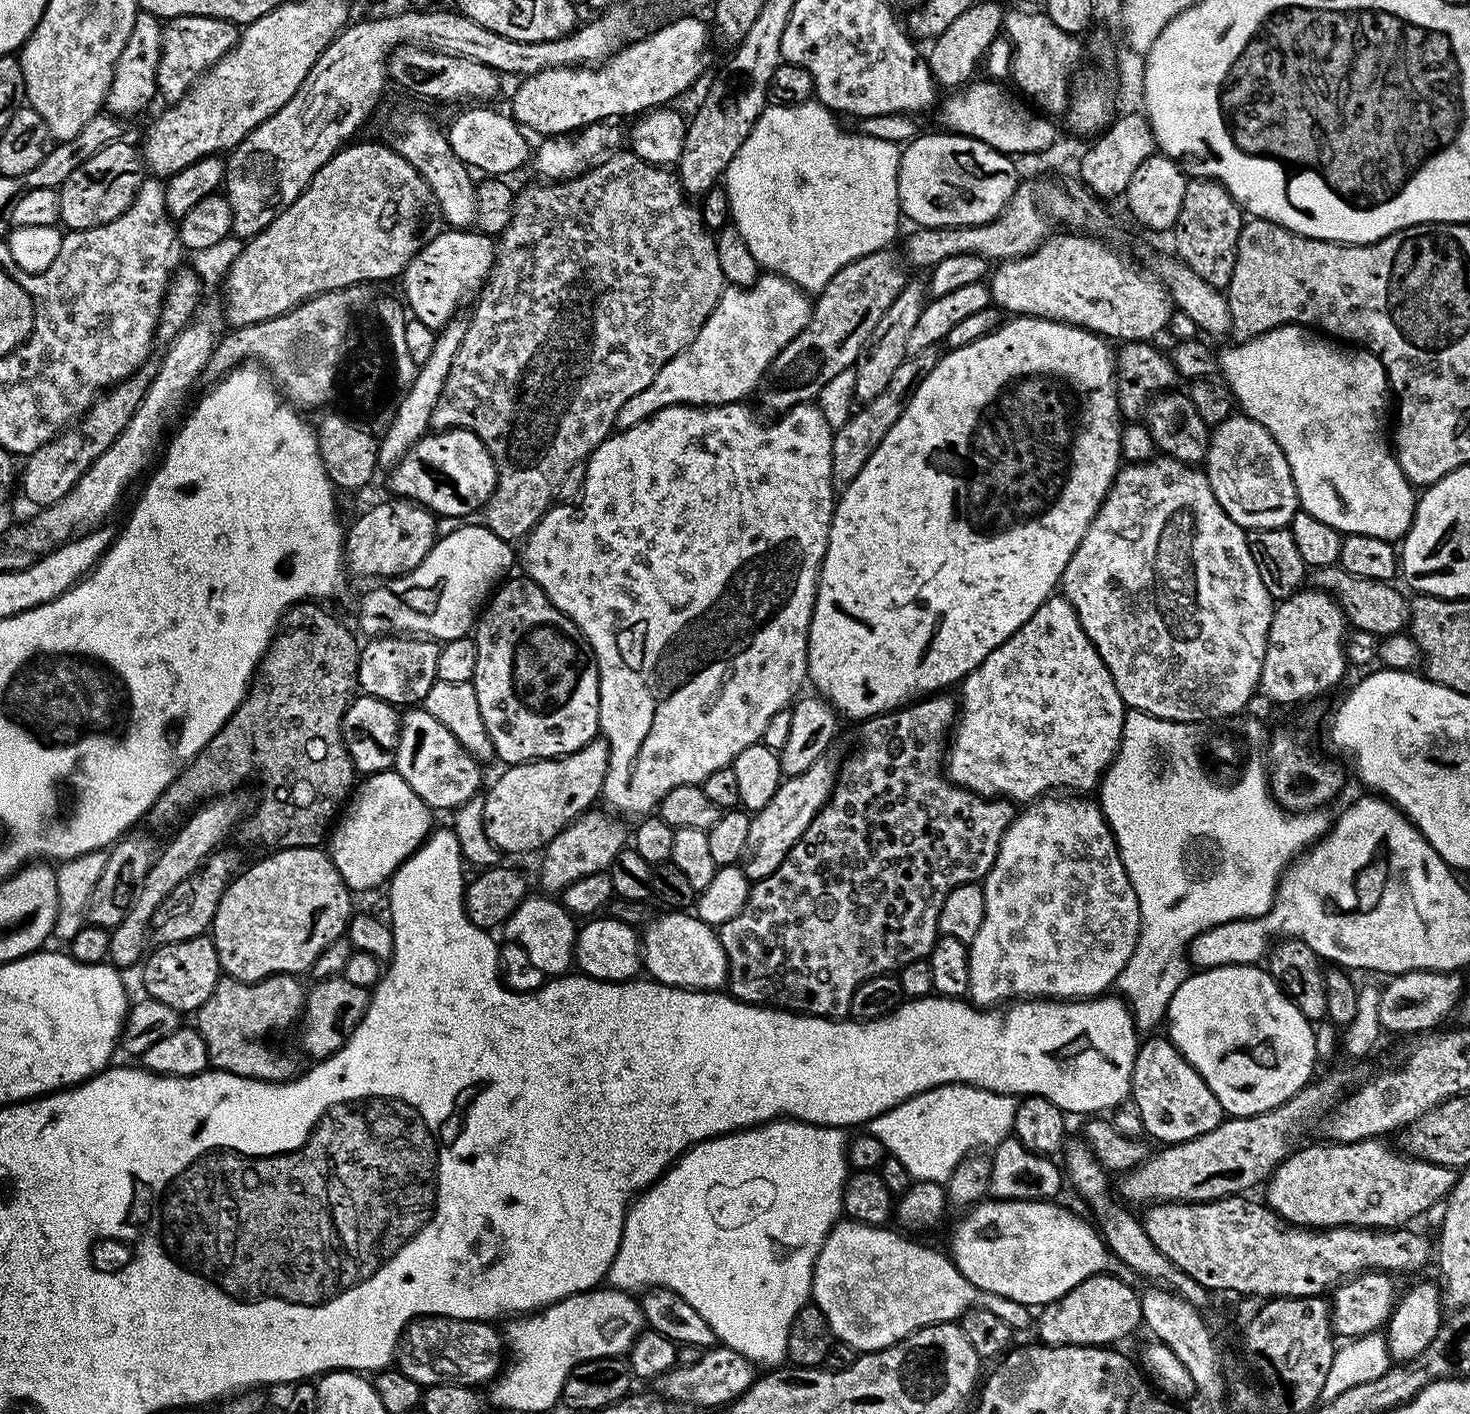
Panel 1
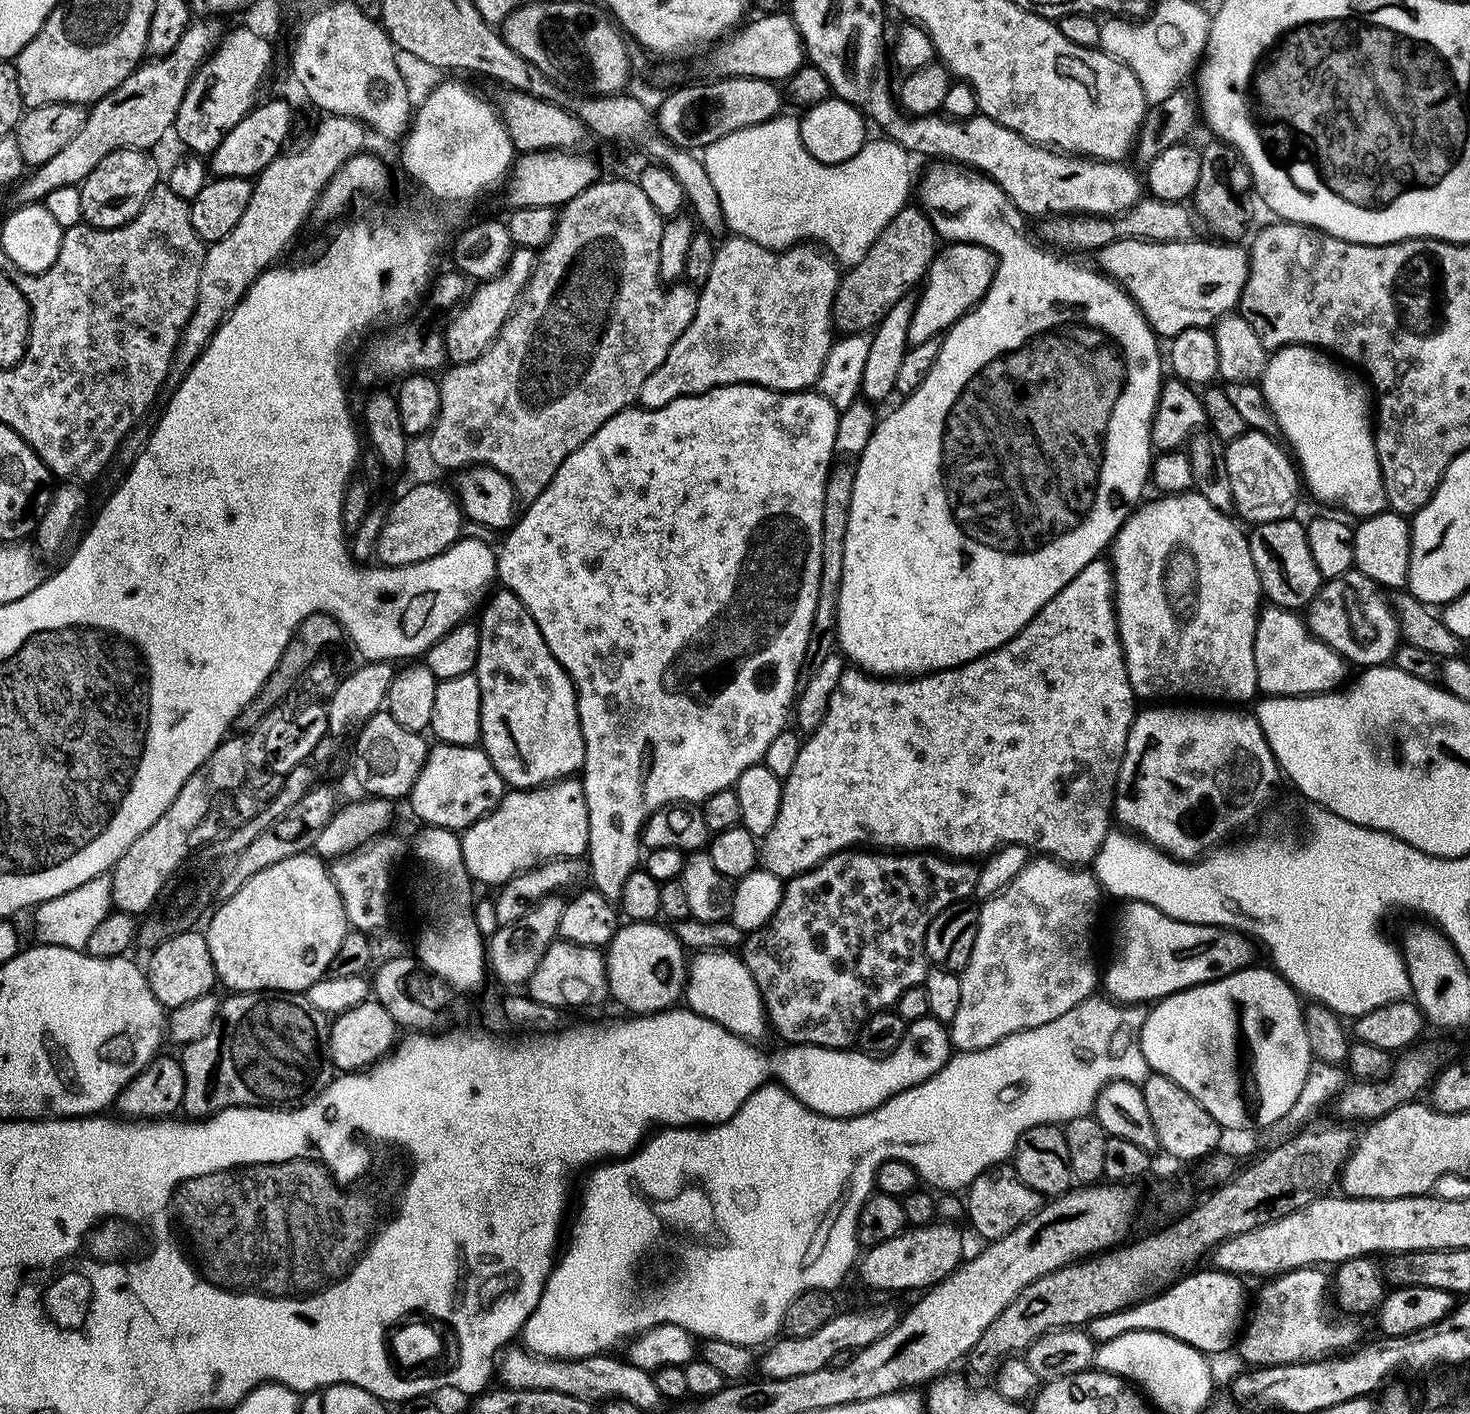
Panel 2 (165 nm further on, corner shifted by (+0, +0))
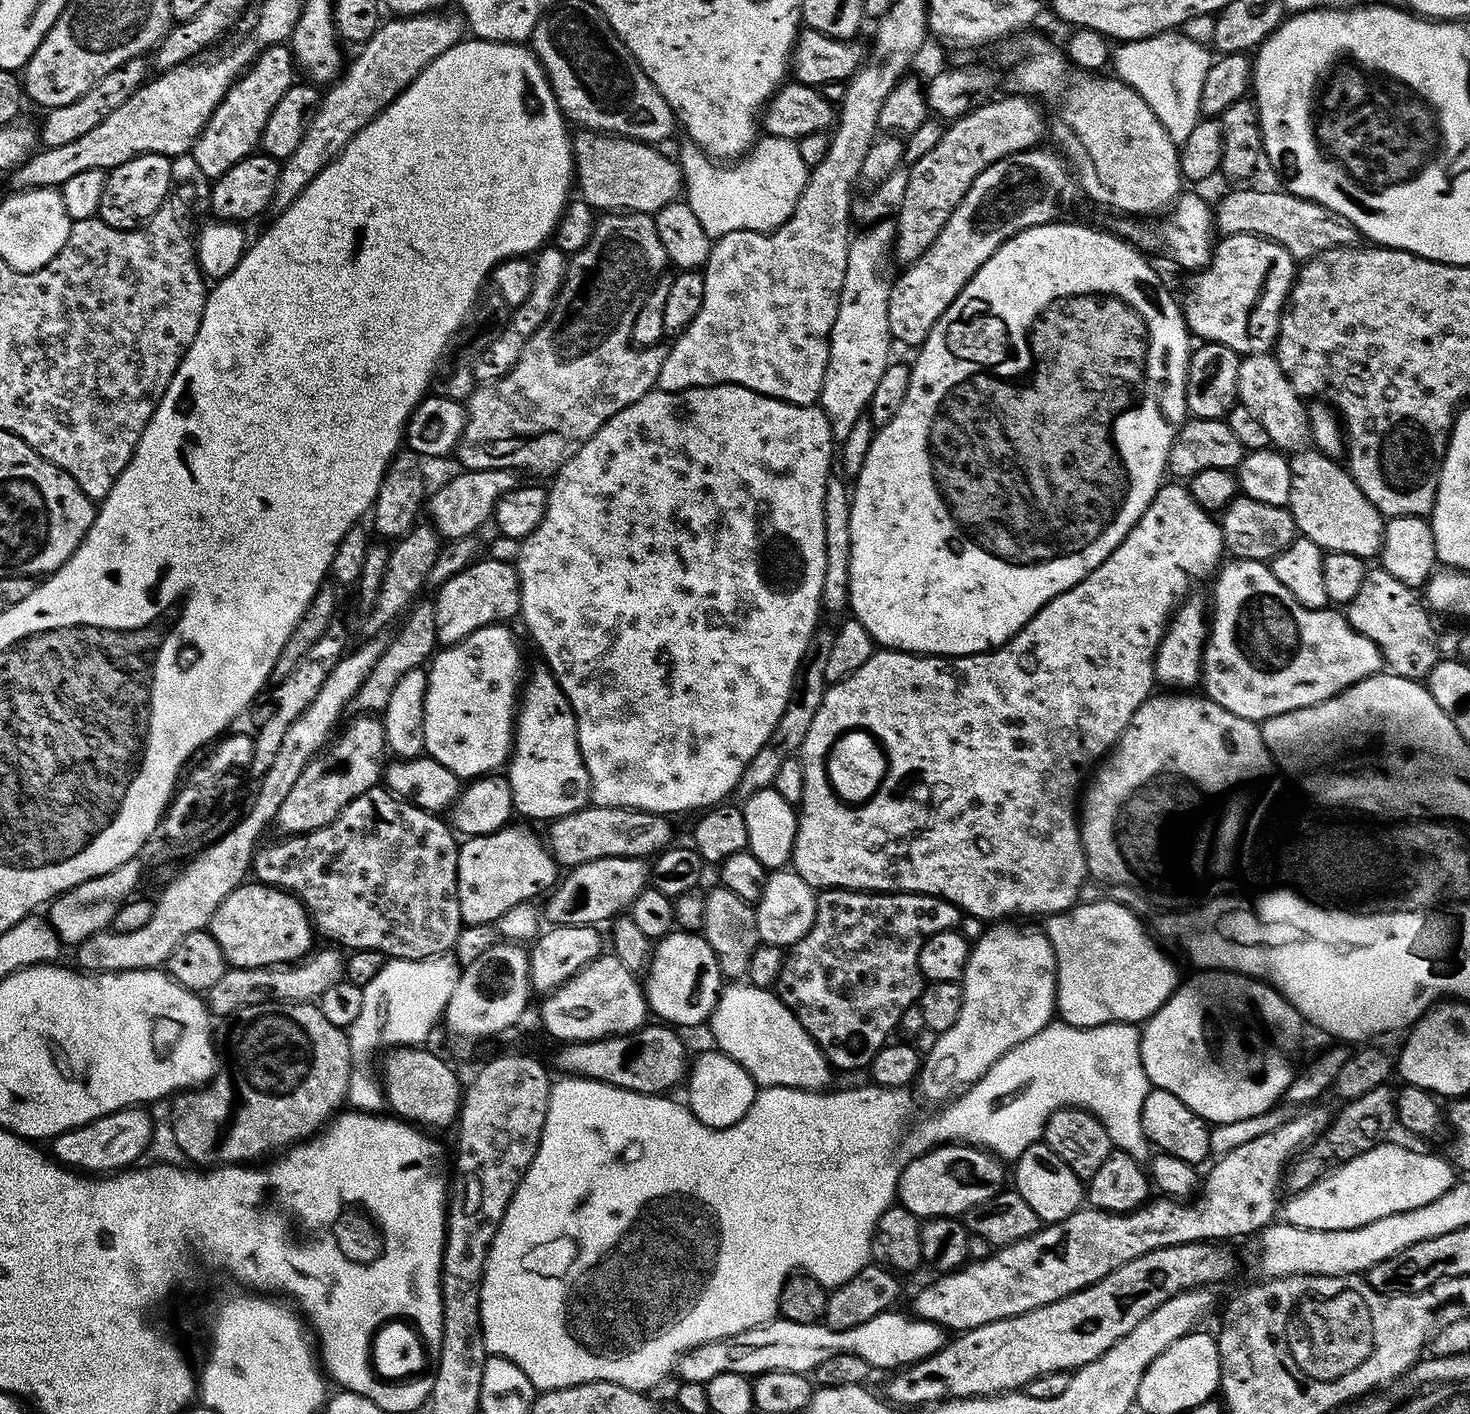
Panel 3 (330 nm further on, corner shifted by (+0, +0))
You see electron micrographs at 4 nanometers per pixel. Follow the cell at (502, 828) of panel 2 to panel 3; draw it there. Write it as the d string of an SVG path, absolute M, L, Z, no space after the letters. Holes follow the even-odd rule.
M502 827L489 836L469 836L460 844L458 902L465 925L495 925L506 910L543 897L557 883L558 865L547 843L528 828L512 827Z

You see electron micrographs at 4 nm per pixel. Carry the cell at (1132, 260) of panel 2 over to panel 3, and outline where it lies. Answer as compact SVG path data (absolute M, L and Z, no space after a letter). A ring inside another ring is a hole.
M1234 234L1217 239L1212 259L1193 275L1196 277L1189 282L1184 300L1182 296L1182 311L1189 333L1193 337L1201 336L1199 339L1204 342L1230 346L1230 350L1241 354L1271 353L1280 329L1280 315L1286 311L1297 271L1297 261L1278 242L1270 242L1254 234Z

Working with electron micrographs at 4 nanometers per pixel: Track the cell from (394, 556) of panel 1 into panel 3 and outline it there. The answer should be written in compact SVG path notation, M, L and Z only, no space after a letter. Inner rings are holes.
M511 468L474 470L473 472L460 470L457 473L453 480L446 481L436 493L433 491L426 500L427 519L445 541L479 533L479 528L487 520L489 523L493 519L498 498L502 498L502 494L518 487L517 473Z

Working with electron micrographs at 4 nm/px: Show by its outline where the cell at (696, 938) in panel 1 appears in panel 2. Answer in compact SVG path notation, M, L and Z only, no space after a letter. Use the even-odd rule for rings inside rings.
M731 951L696 952L688 962L688 980L684 984L683 999L688 1011L710 1022L718 1022L718 1026L743 1040L760 1042L764 1031L769 1031L770 1025L758 986L750 970L746 970L743 959Z

